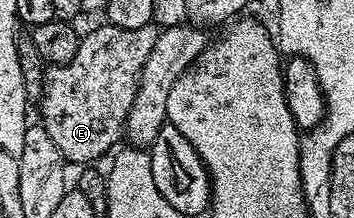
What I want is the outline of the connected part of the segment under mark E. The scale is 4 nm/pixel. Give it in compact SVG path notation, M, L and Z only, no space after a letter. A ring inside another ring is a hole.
M110 25L102 26L93 28L88 35L84 34L80 38L79 44L83 46L83 51L77 49L77 53L79 55L103 55L103 67L99 67L99 71L103 71L103 87L95 83L95 79L99 79L95 71L71 71L71 67L65 64L64 67L48 66L43 72L43 95L37 103L39 115L43 118L40 119L41 125L49 133L49 137L53 137L53 145L57 145L57 149L68 164L94 164L94 159L101 158L118 141L119 135L121 139L131 106L135 103L135 94L139 88L139 75L143 72L145 61L160 32L160 28L155 25L141 29L117 29Z

